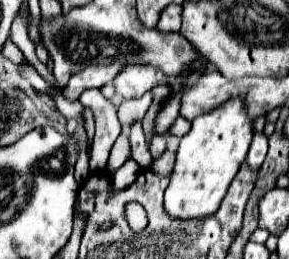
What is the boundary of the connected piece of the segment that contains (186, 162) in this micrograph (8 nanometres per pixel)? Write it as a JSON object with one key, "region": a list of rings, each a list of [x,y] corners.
{"region":[[[229,99],[211,113],[193,119],[189,133],[181,137],[169,187],[165,189],[165,211],[175,219],[205,219],[213,215],[225,197],[233,177],[247,157],[253,123],[245,113],[243,99]]]}

